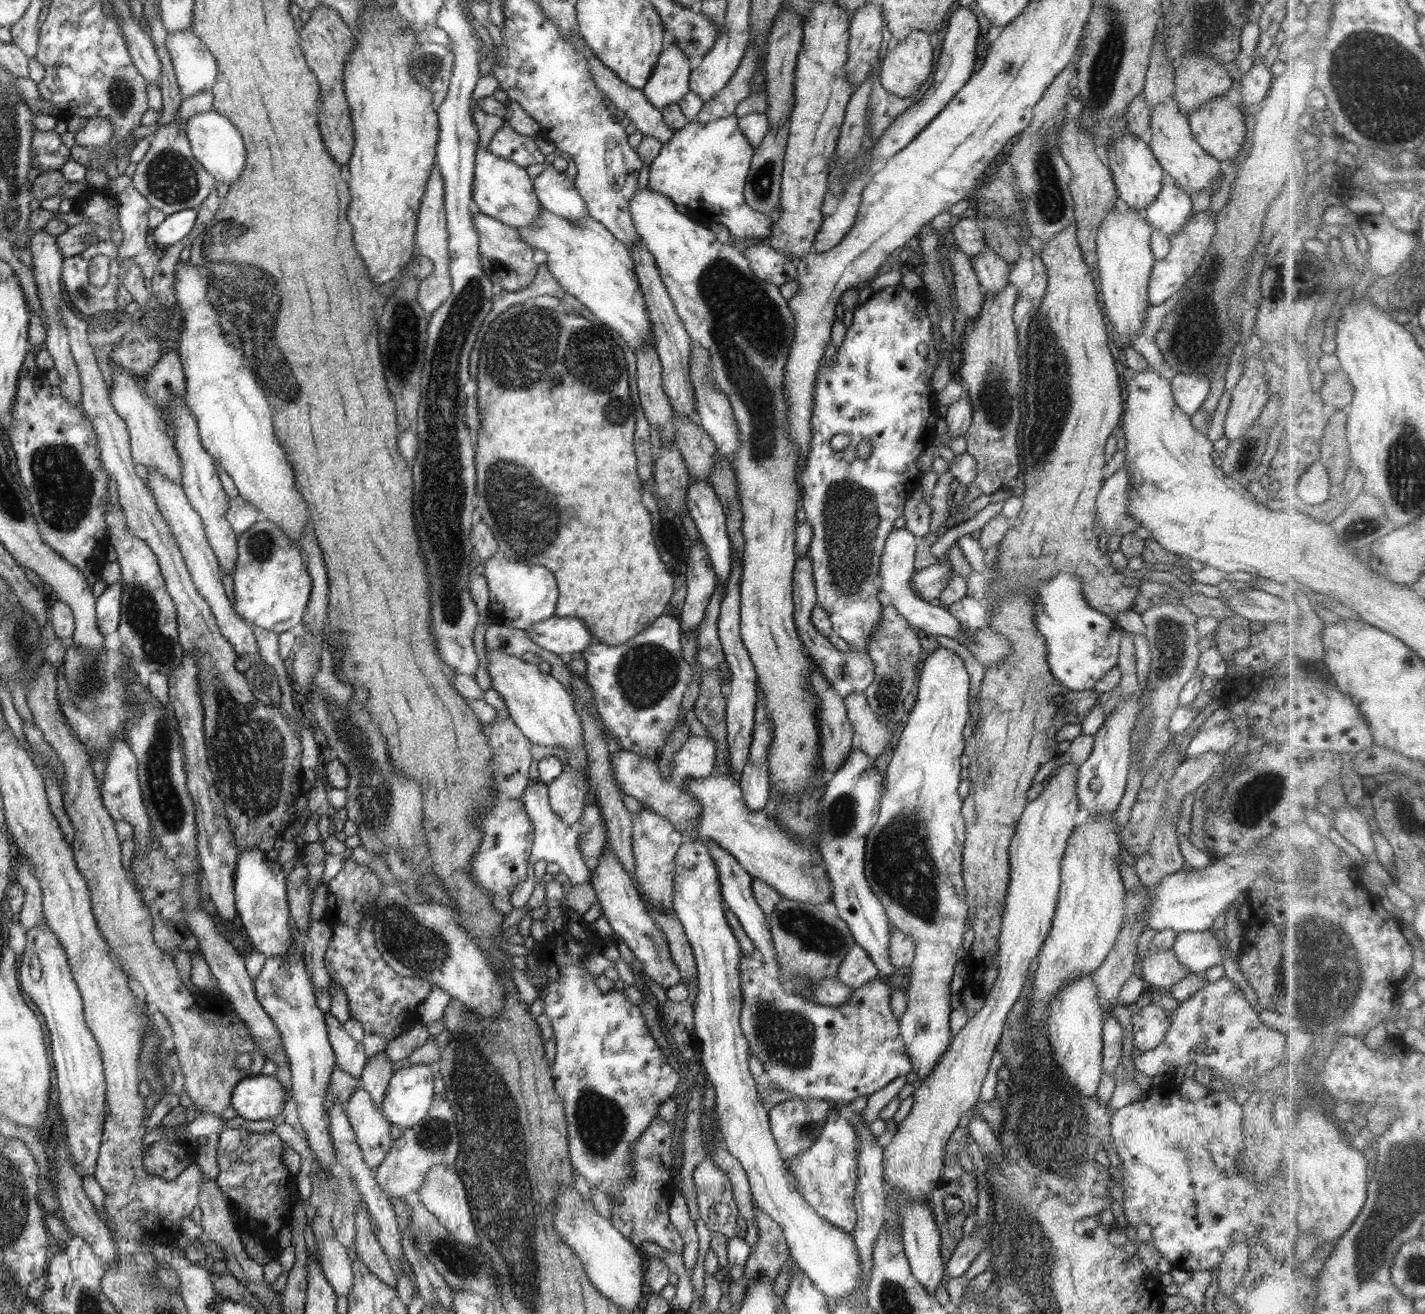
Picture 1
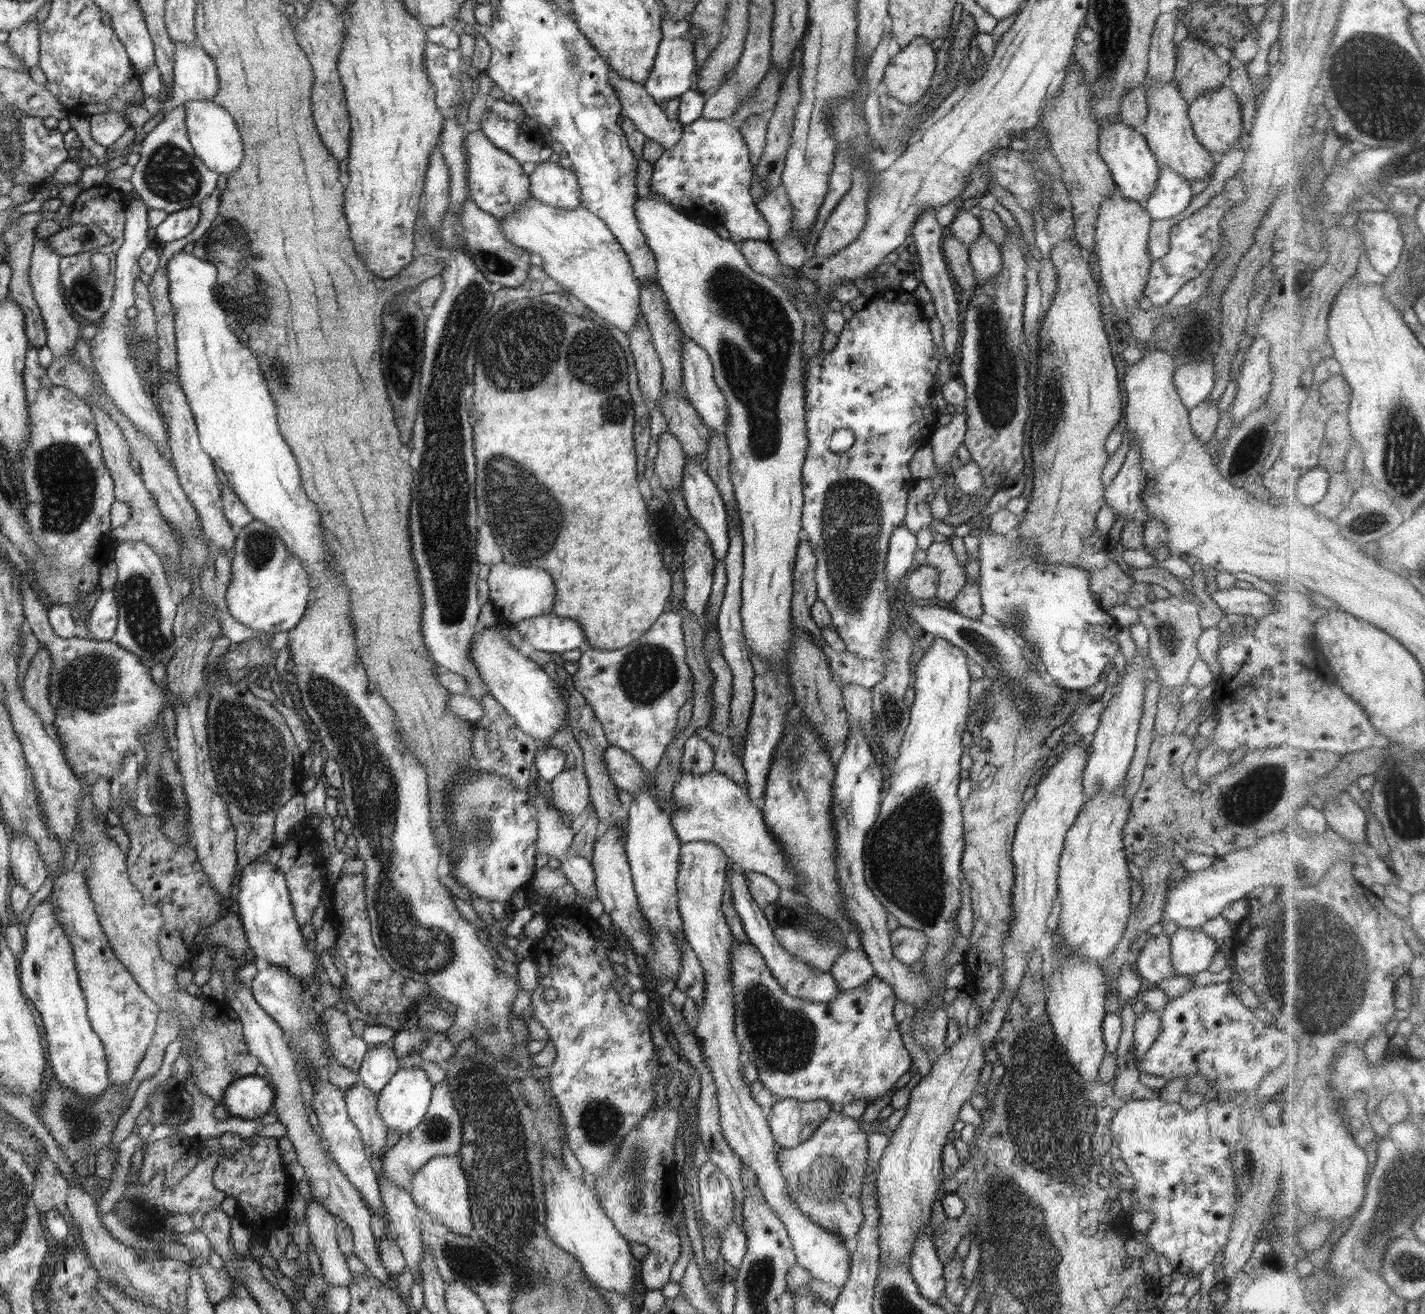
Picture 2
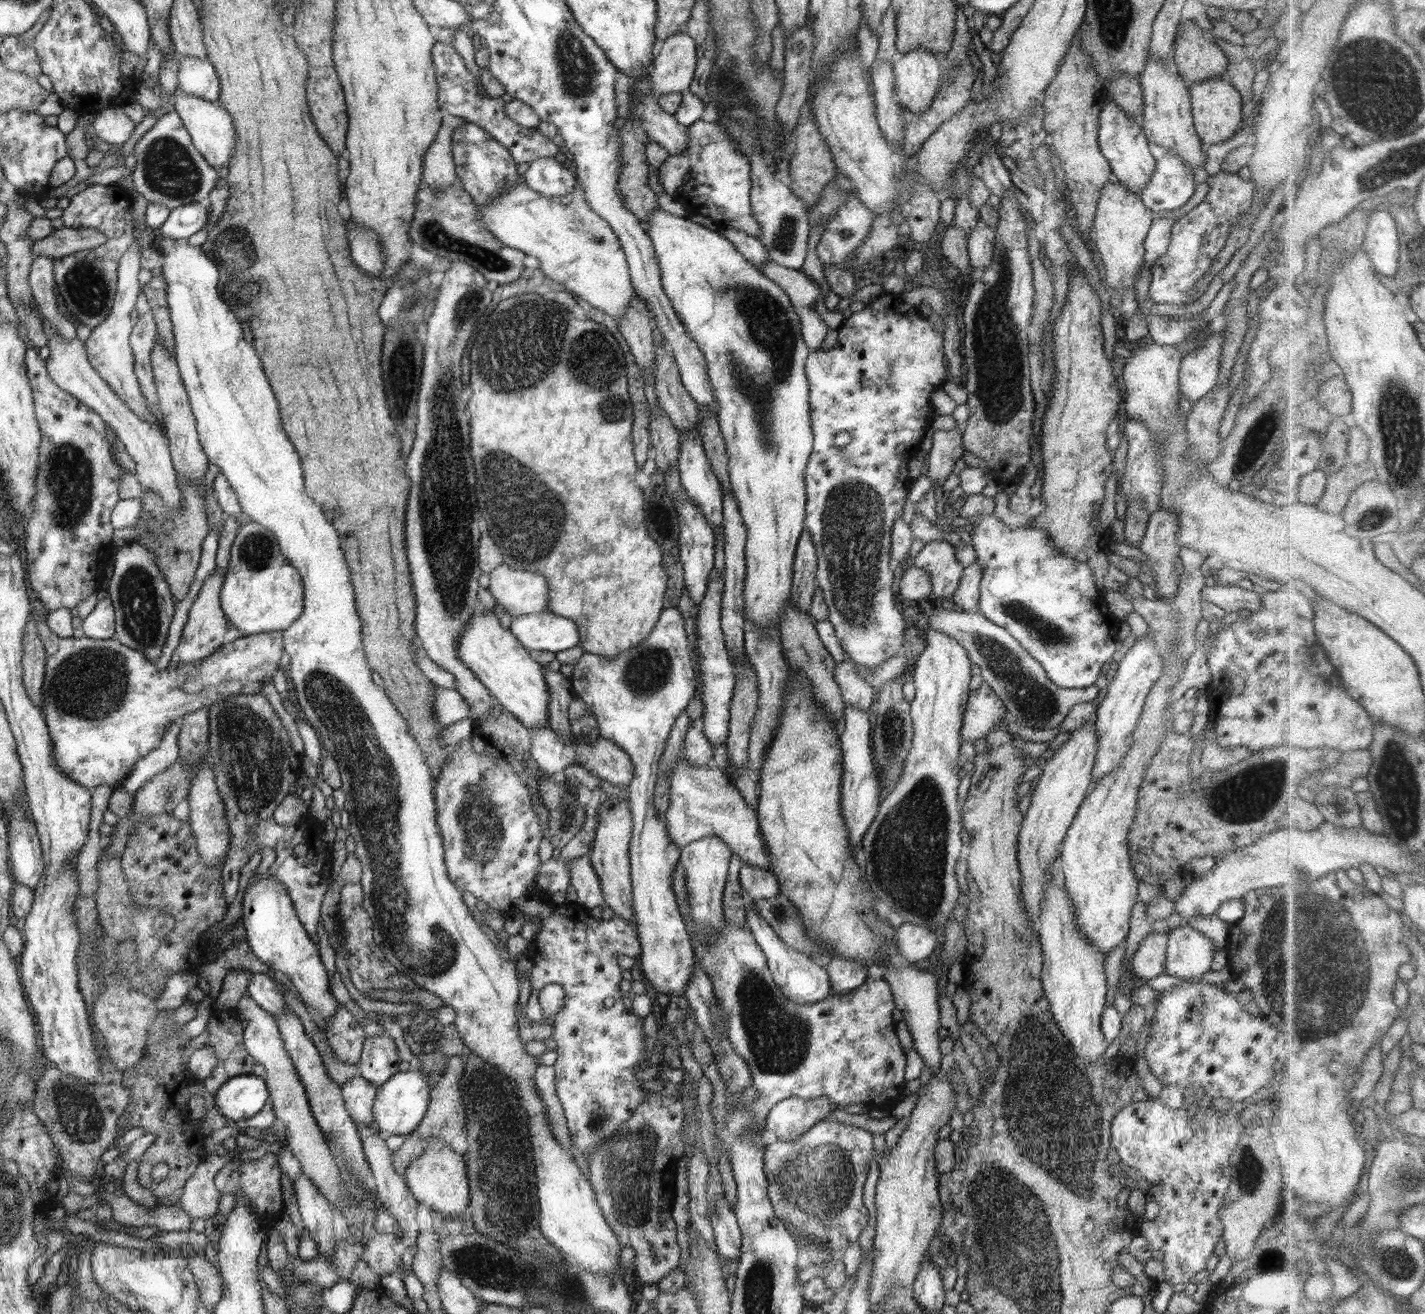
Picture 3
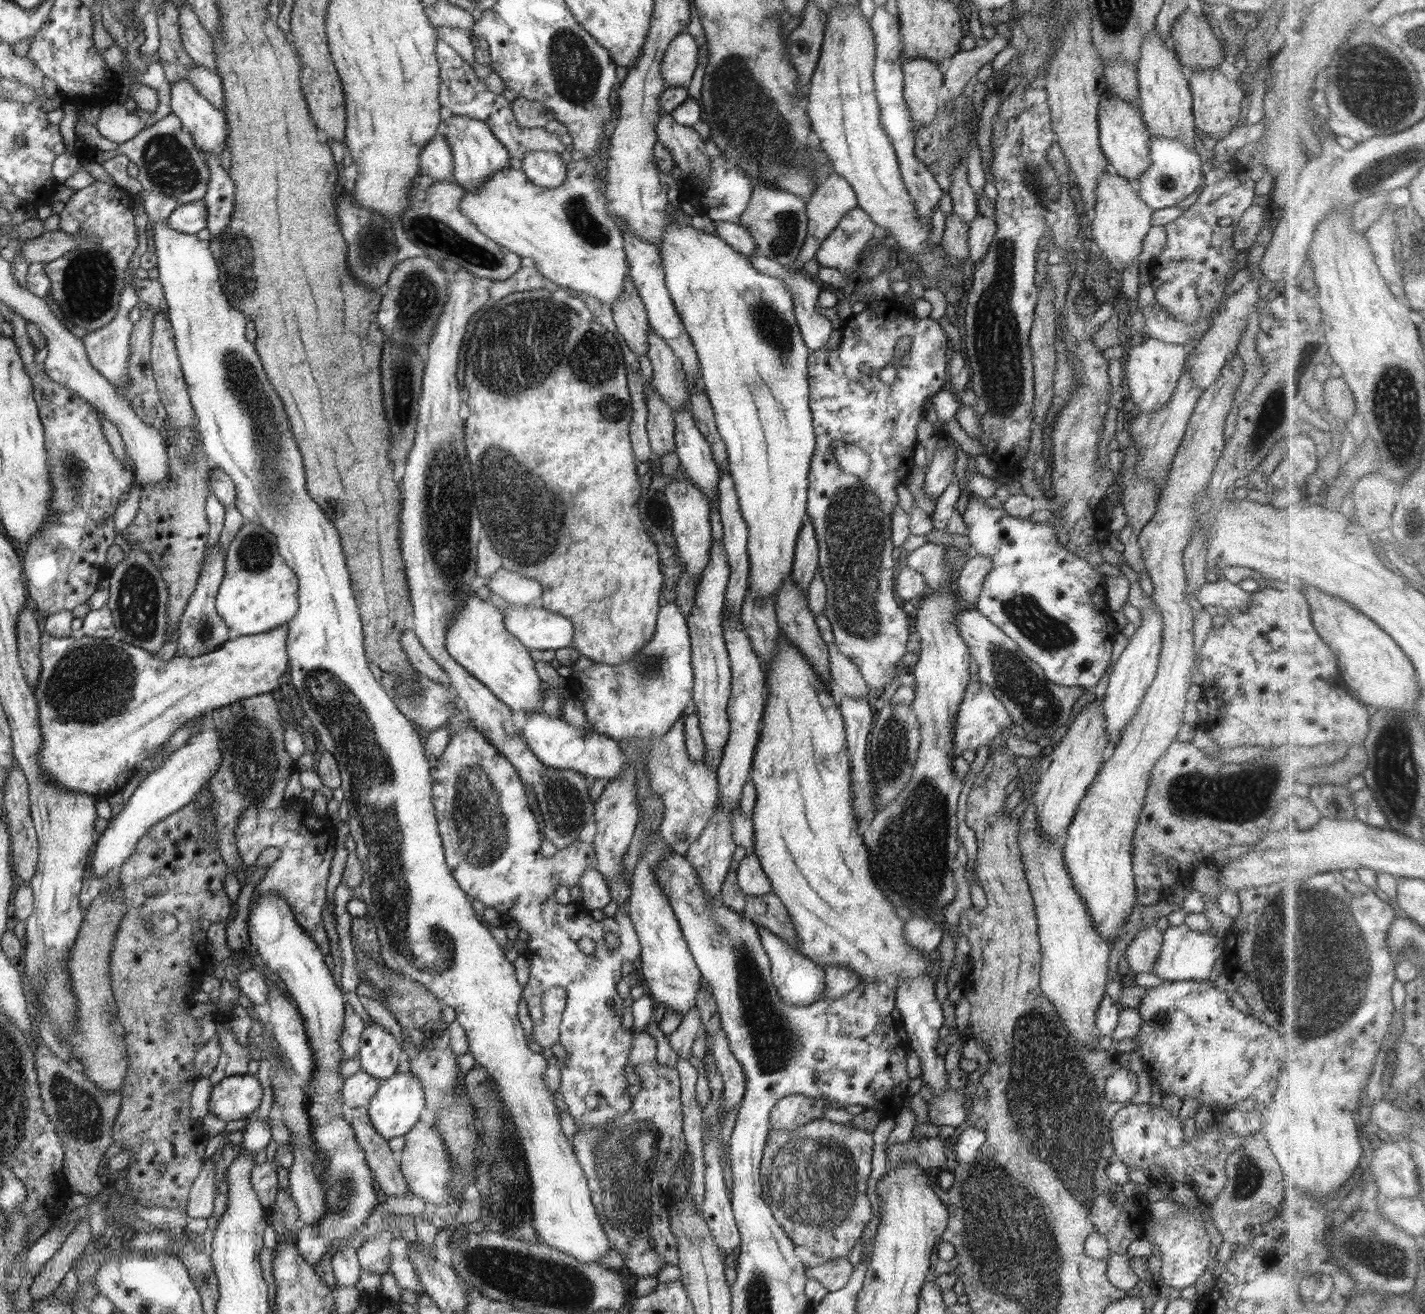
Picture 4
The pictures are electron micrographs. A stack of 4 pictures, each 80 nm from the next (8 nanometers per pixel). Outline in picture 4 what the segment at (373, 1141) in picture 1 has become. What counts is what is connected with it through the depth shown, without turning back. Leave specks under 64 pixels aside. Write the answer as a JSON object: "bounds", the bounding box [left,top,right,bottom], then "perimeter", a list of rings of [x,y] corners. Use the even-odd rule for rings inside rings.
{"bounds":[341,1069,382,1107],"perimeter":[[[360,1069],[356,1074],[346,1078],[341,1095],[348,1107],[369,1107],[370,1099],[376,1094],[382,1081],[378,1077]]]}

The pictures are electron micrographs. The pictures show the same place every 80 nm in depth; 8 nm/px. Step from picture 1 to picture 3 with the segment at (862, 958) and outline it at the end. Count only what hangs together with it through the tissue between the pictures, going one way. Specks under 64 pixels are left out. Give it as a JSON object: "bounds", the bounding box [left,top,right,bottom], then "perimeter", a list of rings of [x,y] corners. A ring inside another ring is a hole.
{"bounds":[826,956,869,995],"perimeter":[[[832,956],[831,962],[826,966],[832,985],[832,995],[842,995],[858,989],[869,977],[867,969],[868,967],[857,960]]]}

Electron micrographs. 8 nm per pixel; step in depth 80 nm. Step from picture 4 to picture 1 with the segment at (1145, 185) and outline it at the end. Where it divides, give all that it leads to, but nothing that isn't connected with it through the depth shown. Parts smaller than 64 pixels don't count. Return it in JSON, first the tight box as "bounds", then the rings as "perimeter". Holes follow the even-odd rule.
{"bounds":[1142,178,1192,240],"perimeter":[[[1168,178],[1163,180],[1156,200],[1142,212],[1153,228],[1162,231],[1169,240],[1174,233],[1181,231],[1192,214],[1191,196]]]}

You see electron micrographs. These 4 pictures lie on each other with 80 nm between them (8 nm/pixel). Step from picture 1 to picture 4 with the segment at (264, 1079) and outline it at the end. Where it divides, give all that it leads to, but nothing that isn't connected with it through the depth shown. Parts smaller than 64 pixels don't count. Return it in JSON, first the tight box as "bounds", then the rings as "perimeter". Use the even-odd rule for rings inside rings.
{"bounds":[208,1075,262,1123],"perimeter":[[[255,1075],[229,1076],[213,1086],[208,1113],[228,1123],[256,1113],[262,1098],[262,1085]]]}

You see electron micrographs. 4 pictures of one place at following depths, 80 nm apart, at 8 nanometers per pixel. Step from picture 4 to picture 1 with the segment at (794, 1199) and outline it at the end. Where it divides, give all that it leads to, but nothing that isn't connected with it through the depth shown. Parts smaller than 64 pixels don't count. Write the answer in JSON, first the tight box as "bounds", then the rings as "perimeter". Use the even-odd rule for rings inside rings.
{"bounds":[786,1112,860,1234],"perimeter":[[[840,1112],[833,1113],[828,1116],[815,1143],[803,1150],[799,1157],[788,1159],[786,1162],[796,1179],[798,1192],[814,1212],[835,1227],[851,1234],[857,1223],[854,1195],[860,1143],[859,1134],[848,1118]]]}

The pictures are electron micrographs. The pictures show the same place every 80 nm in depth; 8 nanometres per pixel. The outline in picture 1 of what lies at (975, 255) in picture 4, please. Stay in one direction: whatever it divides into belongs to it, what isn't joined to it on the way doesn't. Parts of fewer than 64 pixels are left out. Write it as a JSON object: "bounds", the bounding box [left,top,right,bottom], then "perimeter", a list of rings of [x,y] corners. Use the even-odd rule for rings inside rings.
{"bounds":[971,245,1012,293],"perimeter":[[[988,245],[971,260],[971,263],[978,282],[988,293],[1000,292],[1009,281],[1012,266]]]}

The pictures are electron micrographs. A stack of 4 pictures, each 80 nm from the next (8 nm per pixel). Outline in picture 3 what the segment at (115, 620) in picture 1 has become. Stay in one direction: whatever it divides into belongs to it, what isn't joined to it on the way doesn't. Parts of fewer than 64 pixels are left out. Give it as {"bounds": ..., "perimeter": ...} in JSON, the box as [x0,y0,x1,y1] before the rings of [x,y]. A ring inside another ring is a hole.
{"bounds":[83,595,115,639],"perimeter":[[[109,595],[98,601],[91,613],[83,620],[85,637],[92,639],[113,639],[115,634],[115,612]]]}

